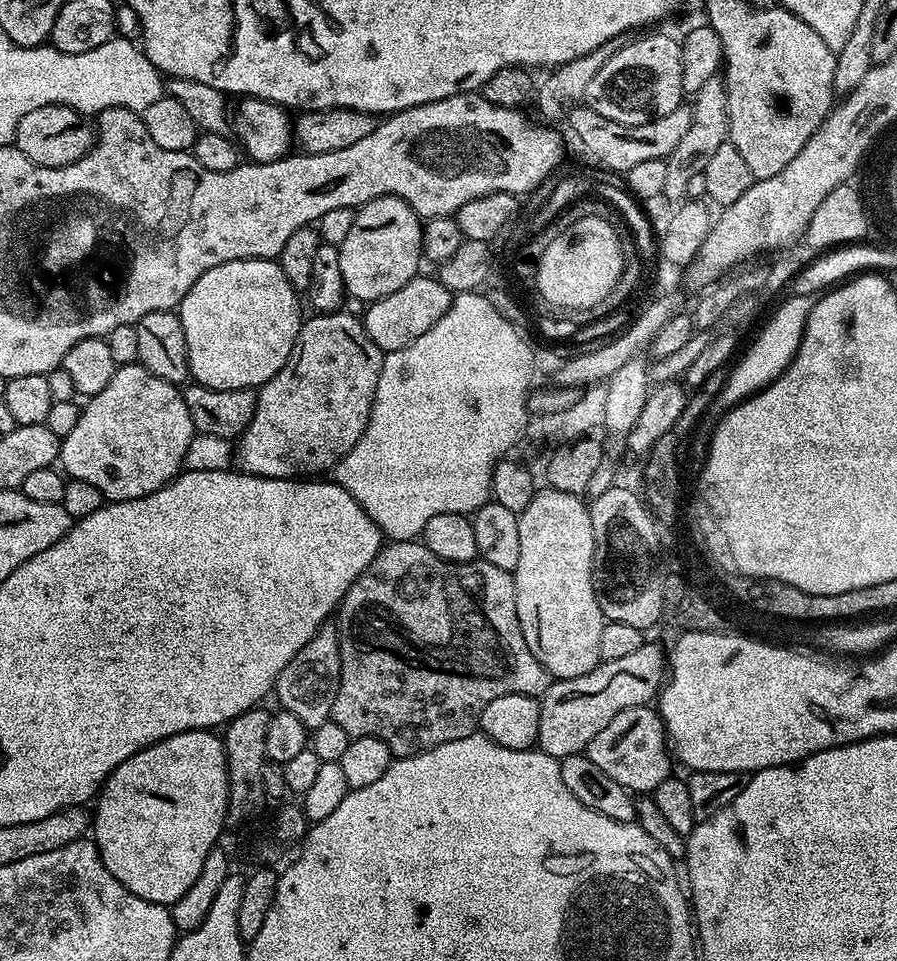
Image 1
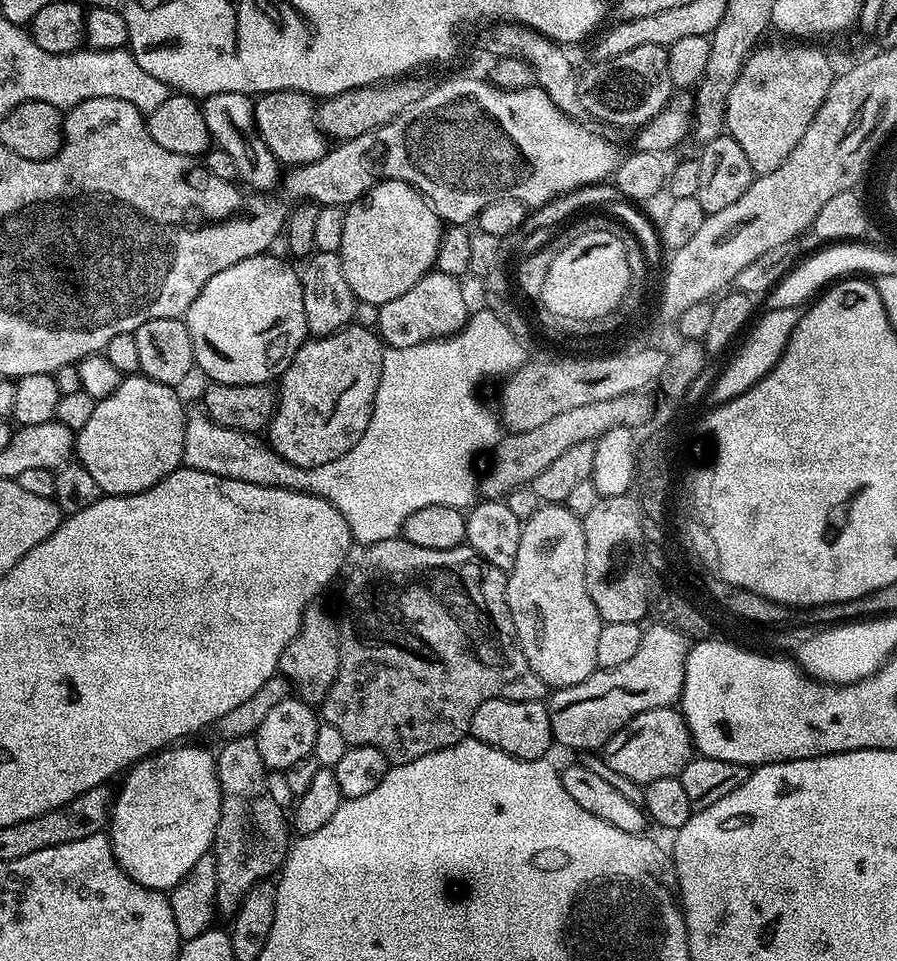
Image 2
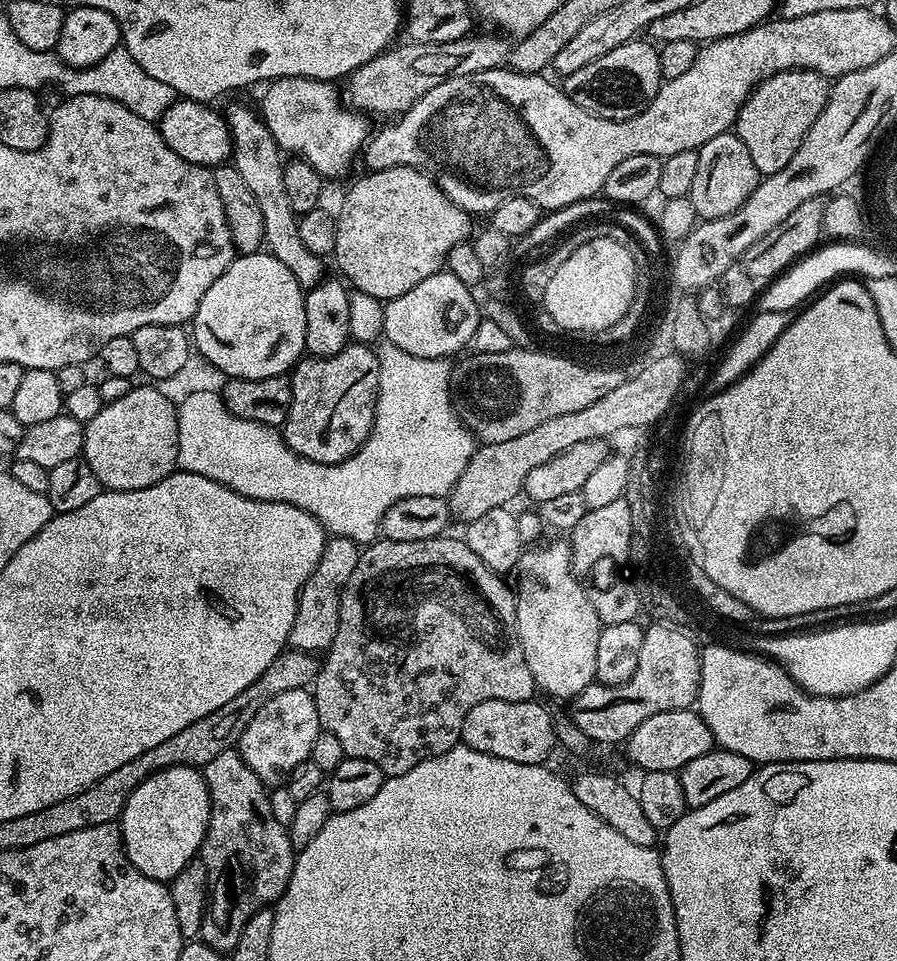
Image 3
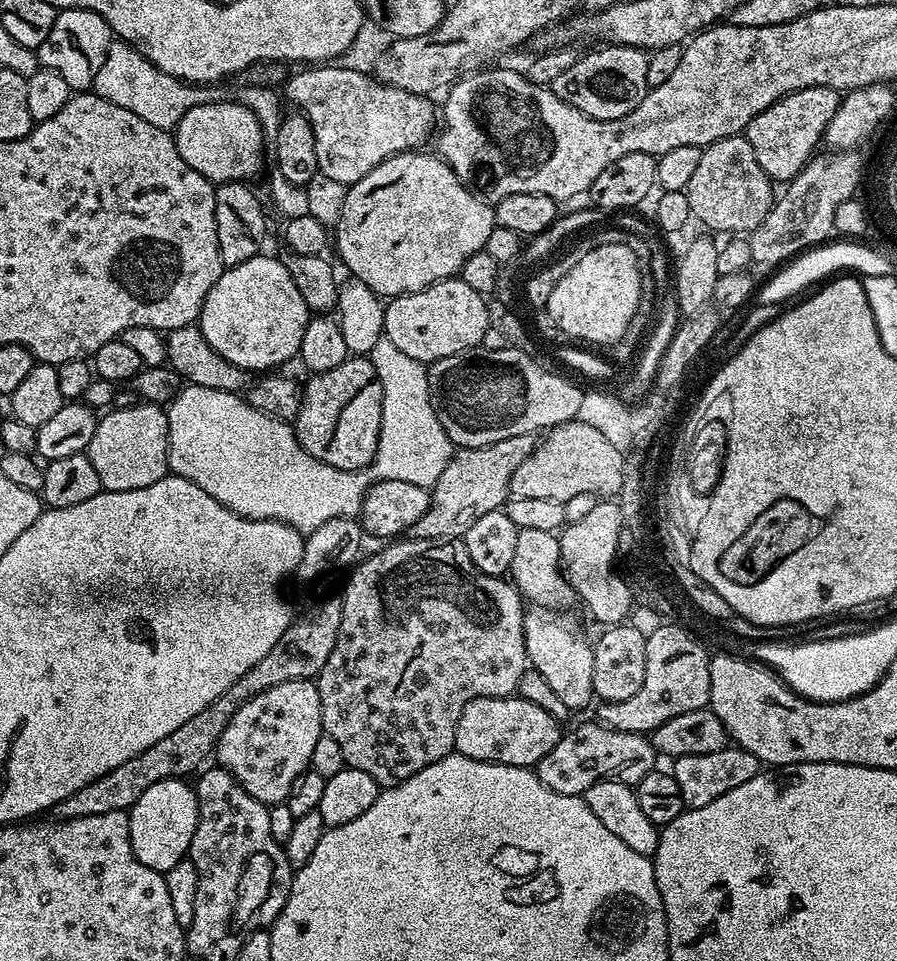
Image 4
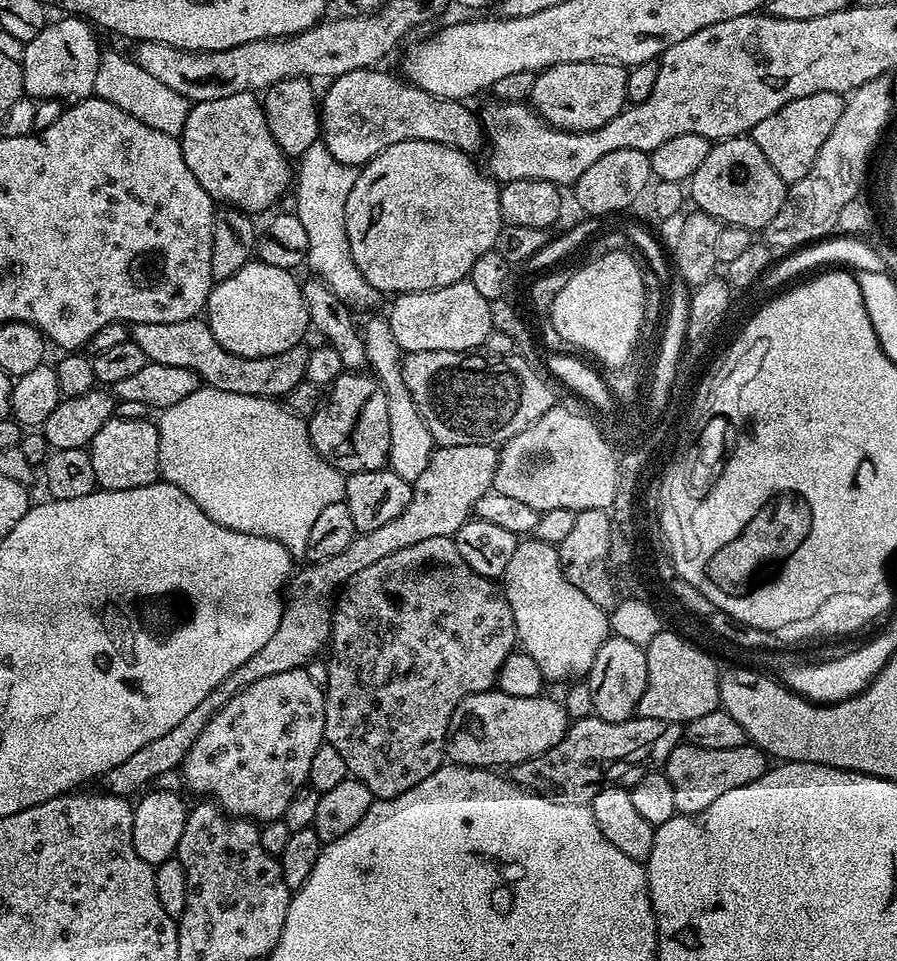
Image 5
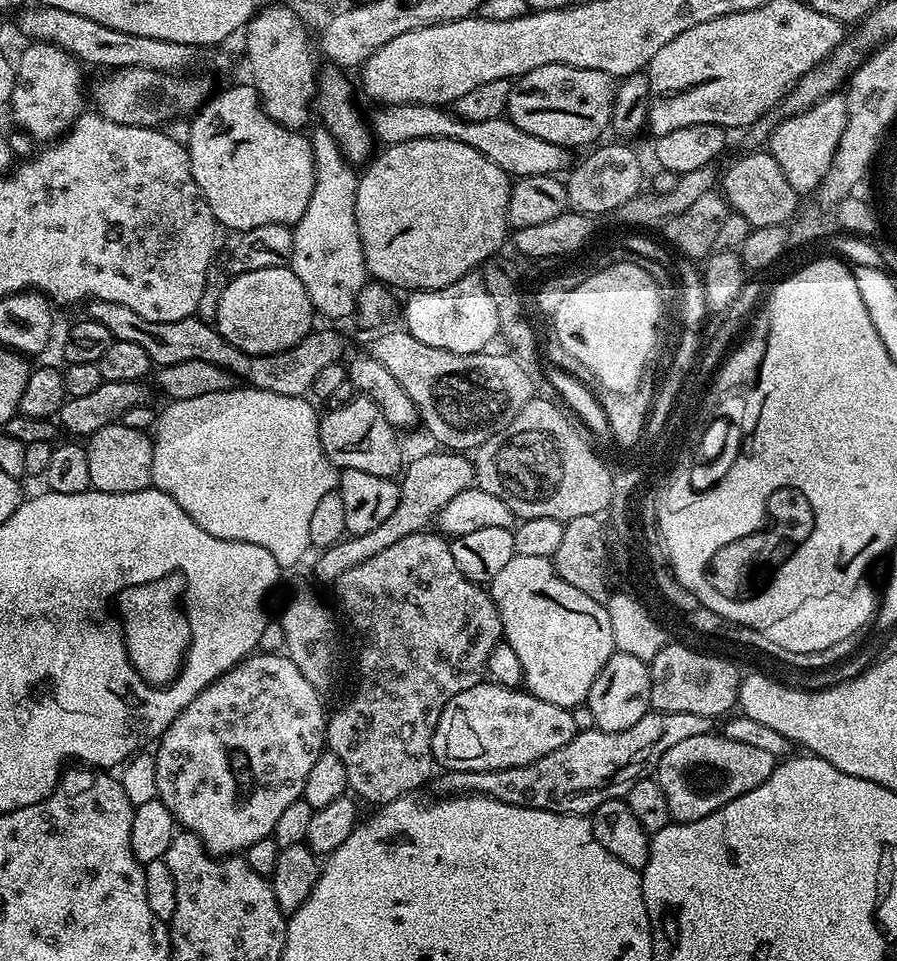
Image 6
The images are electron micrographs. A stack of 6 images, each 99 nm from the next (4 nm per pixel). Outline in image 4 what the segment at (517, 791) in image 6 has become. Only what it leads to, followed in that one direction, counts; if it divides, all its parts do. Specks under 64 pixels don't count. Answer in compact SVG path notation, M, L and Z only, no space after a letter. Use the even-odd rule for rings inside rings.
M593 722L593 724L580 724L569 732L567 729L554 746L554 750L550 750L550 754L543 756L534 765L534 771L542 786L550 786L550 790L558 794L583 797L584 792L590 790L590 786L594 786L594 782L599 780L613 780L634 786L647 772L657 767L656 760L658 761L656 747L645 733L619 732L613 728L605 728L599 722Z

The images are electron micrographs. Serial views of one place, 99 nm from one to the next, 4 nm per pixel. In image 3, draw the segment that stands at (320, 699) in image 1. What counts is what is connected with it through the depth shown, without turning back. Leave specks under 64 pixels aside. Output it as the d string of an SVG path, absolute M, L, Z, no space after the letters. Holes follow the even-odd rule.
M332 536L325 543L322 558L318 558L318 566L306 578L300 591L300 599L296 602L294 626L290 626L288 648L298 652L313 654L327 653L334 642L334 634L338 634L338 618L340 617L340 595L344 587L352 582L354 566L358 566L361 545L355 544L345 536Z

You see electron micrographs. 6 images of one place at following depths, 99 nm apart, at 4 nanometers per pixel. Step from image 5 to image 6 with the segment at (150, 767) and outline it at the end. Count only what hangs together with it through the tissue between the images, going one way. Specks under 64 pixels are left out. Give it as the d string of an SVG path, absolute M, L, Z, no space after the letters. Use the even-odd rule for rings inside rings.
M435 450L428 452L425 456L420 456L417 460L409 459L403 469L402 477L399 481L400 497L398 506L394 506L390 518L386 522L381 522L375 530L370 530L366 534L357 536L345 535L343 540L336 544L331 544L319 553L316 560L316 576L322 583L328 586L335 585L336 579L346 570L354 570L366 558L374 558L374 554L382 554L382 550L387 550L389 546L394 546L394 542L402 542L402 538L412 535L415 532L423 532L437 519L447 503L456 494L461 494L474 484L474 464L467 455L456 450Z

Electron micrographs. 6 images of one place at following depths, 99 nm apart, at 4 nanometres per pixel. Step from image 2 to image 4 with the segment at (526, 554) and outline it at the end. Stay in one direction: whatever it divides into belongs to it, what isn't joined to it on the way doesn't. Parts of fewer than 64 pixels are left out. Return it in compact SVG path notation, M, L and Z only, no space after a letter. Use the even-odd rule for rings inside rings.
M529 607L524 613L524 645L529 665L541 672L546 683L571 710L584 708L594 700L593 645L567 611Z

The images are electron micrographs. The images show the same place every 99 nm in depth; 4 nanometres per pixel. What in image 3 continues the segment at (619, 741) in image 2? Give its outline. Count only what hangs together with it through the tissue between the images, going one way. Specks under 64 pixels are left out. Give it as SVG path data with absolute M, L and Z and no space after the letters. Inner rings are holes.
M692 708L666 710L662 714L653 714L633 730L627 738L628 756L644 772L679 773L686 762L702 758L702 754L713 751L714 741L710 726Z

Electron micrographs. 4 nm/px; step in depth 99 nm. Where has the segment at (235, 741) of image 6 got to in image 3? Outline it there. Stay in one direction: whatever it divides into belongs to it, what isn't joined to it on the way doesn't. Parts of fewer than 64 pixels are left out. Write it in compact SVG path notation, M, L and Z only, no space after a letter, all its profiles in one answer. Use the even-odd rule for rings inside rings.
M308 688L286 690L286 694L278 694L278 698L270 698L254 718L250 718L250 726L240 736L238 751L241 758L258 774L258 778L266 786L280 786L288 779L288 775L298 766L298 762L309 759L314 750L314 738L322 731L316 697Z

